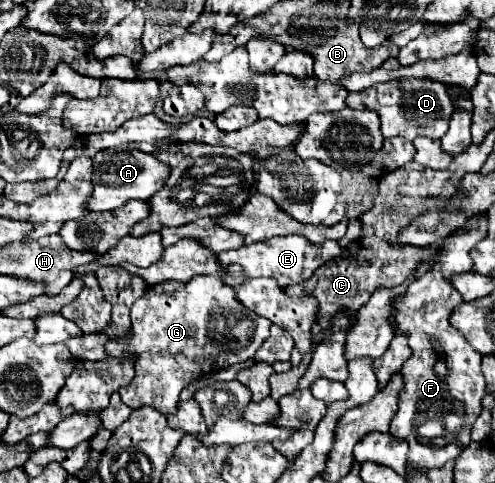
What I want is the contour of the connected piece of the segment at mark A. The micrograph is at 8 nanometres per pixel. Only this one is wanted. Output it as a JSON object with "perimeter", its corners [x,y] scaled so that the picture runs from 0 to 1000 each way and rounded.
{"perimeter":[[[198,315],[190,323],[190,364],[186,364],[186,381],[190,381],[190,398],[174,422],[178,435],[234,435],[238,427],[251,427],[259,414],[299,414],[307,402],[315,402],[335,369],[343,364],[343,348],[327,335],[319,335],[319,327],[311,319],[295,319],[295,315]]]}

